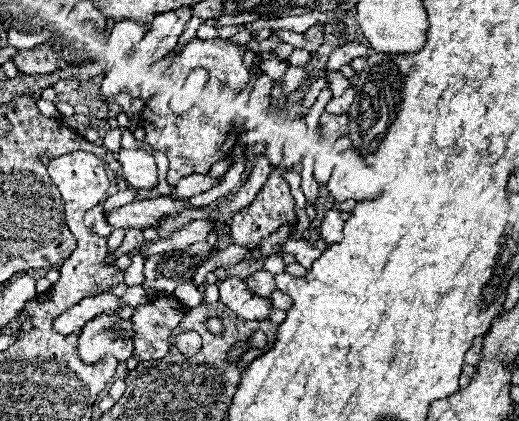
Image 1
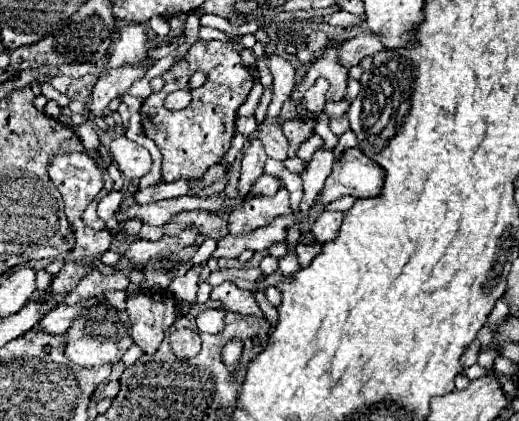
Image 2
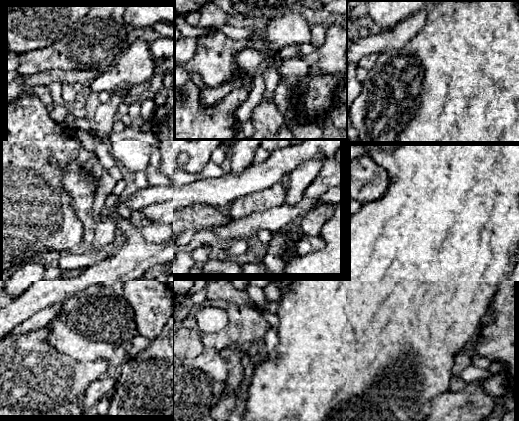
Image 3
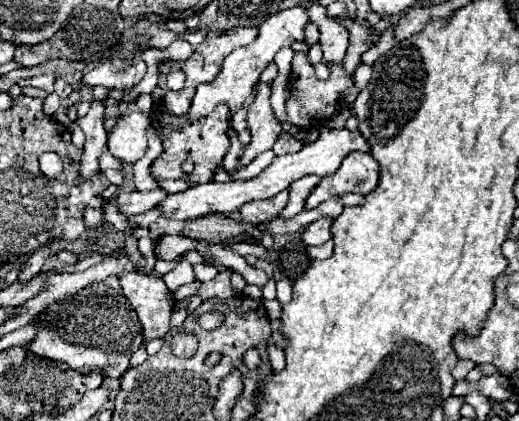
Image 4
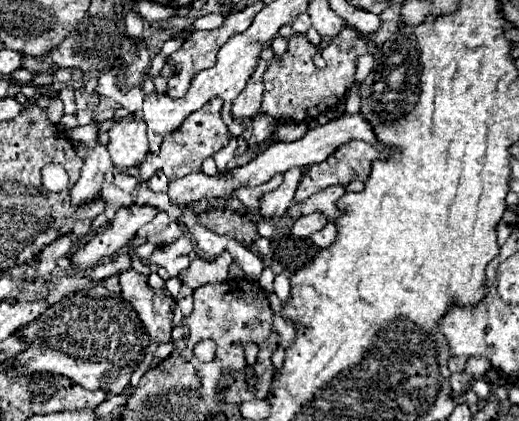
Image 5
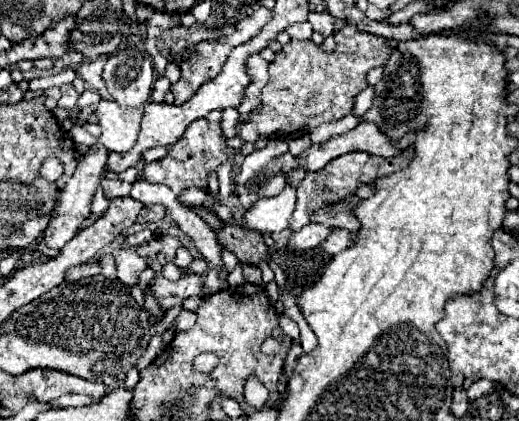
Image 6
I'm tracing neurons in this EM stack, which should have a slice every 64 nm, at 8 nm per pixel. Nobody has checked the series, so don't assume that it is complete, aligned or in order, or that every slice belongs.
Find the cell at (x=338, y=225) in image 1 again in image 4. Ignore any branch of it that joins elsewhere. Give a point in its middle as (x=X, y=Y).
(x=317, y=233)

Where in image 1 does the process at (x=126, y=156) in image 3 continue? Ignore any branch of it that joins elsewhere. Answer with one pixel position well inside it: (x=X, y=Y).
(x=139, y=168)

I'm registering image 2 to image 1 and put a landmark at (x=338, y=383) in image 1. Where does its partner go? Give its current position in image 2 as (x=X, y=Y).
(x=334, y=381)

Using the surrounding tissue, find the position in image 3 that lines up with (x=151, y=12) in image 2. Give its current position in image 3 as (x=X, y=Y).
(x=158, y=18)

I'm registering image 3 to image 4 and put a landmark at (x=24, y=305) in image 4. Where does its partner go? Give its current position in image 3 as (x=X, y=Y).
(x=24, y=298)

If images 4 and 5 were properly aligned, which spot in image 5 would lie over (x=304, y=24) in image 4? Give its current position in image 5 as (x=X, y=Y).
(x=301, y=13)

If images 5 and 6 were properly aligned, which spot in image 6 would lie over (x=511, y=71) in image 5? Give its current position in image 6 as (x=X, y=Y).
(x=514, y=82)

